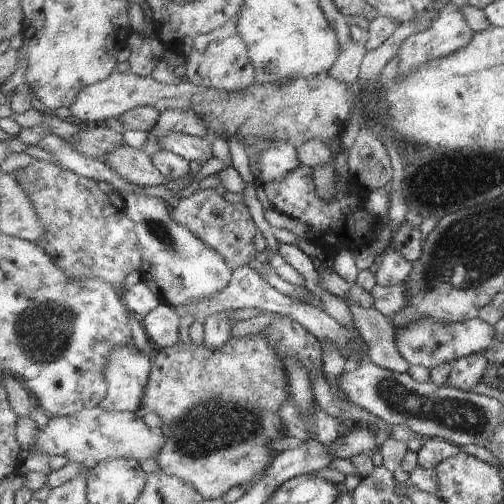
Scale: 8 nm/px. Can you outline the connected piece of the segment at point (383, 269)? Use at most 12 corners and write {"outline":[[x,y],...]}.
{"outline":[[392,244],[375,273],[385,287],[403,285],[412,272]]}

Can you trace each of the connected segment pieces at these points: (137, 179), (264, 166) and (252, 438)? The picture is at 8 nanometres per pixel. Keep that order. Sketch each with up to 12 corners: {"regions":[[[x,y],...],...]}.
{"regions":[[[126,145],[102,160],[139,187],[171,182],[142,149]],[[272,142],[251,170],[257,184],[283,179],[301,166],[290,143]],[[266,334],[153,355],[161,472],[205,501],[266,475],[288,374]]]}

